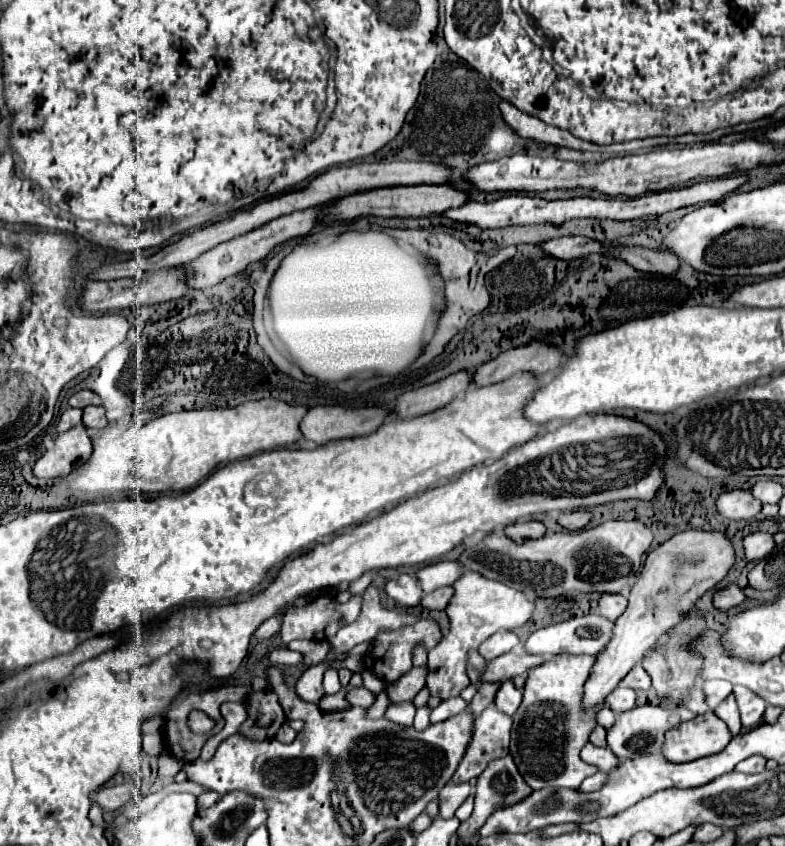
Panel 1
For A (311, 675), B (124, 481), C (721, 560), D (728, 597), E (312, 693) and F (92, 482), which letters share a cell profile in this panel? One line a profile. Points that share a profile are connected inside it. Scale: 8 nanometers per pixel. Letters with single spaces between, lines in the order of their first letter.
A E
B F
C
D

